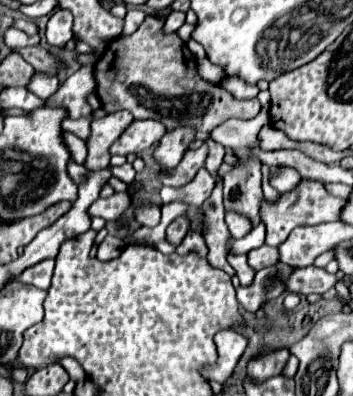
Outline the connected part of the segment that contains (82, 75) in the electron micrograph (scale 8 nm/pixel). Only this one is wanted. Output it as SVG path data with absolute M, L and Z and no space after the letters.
M79 53L76 60L86 66L82 66L74 75L70 75L70 79L66 79L57 92L46 101L51 107L64 107L72 119L88 117L92 113L86 97L96 91L94 66L88 65L95 63L94 53Z

